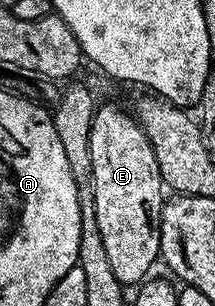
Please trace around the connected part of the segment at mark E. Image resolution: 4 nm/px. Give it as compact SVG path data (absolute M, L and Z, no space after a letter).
M112 104L97 107L90 126L90 170L98 234L102 234L114 278L125 286L139 285L151 273L152 263L160 260L160 215L166 185L160 177L158 158L154 158L140 121L131 111L123 112Z

